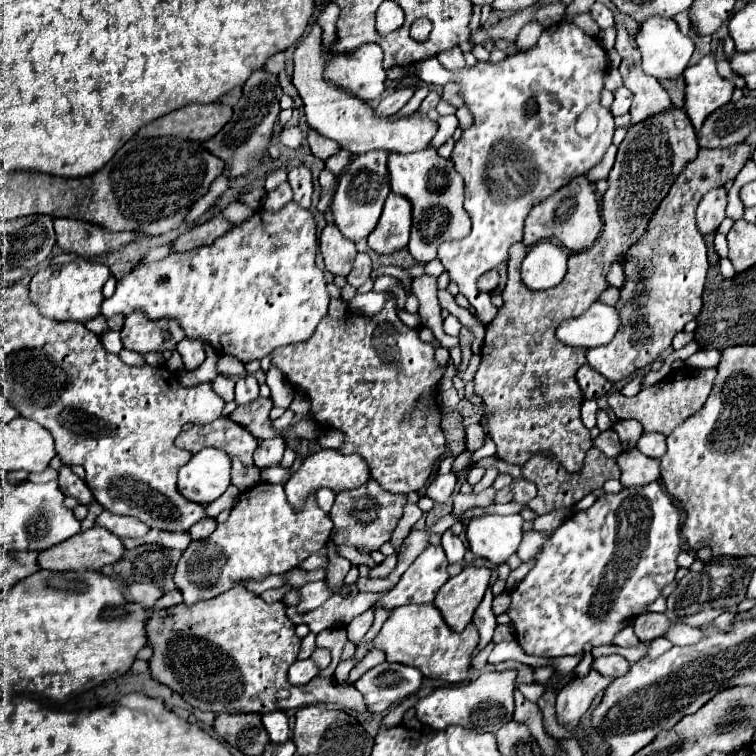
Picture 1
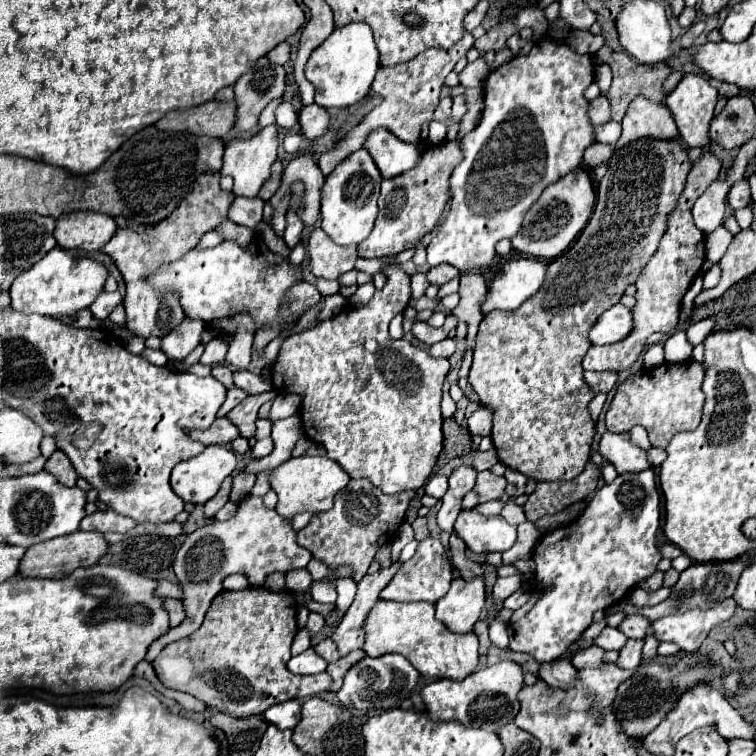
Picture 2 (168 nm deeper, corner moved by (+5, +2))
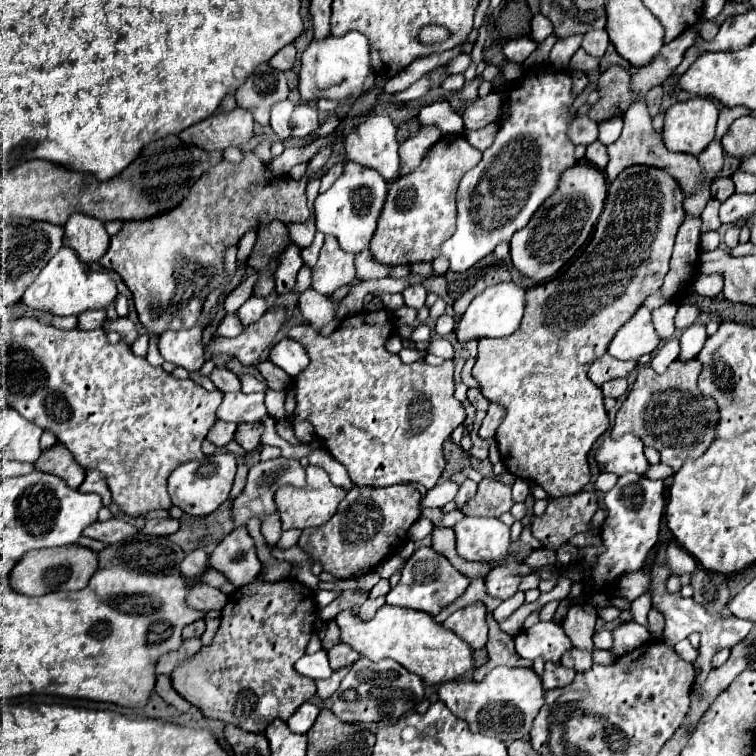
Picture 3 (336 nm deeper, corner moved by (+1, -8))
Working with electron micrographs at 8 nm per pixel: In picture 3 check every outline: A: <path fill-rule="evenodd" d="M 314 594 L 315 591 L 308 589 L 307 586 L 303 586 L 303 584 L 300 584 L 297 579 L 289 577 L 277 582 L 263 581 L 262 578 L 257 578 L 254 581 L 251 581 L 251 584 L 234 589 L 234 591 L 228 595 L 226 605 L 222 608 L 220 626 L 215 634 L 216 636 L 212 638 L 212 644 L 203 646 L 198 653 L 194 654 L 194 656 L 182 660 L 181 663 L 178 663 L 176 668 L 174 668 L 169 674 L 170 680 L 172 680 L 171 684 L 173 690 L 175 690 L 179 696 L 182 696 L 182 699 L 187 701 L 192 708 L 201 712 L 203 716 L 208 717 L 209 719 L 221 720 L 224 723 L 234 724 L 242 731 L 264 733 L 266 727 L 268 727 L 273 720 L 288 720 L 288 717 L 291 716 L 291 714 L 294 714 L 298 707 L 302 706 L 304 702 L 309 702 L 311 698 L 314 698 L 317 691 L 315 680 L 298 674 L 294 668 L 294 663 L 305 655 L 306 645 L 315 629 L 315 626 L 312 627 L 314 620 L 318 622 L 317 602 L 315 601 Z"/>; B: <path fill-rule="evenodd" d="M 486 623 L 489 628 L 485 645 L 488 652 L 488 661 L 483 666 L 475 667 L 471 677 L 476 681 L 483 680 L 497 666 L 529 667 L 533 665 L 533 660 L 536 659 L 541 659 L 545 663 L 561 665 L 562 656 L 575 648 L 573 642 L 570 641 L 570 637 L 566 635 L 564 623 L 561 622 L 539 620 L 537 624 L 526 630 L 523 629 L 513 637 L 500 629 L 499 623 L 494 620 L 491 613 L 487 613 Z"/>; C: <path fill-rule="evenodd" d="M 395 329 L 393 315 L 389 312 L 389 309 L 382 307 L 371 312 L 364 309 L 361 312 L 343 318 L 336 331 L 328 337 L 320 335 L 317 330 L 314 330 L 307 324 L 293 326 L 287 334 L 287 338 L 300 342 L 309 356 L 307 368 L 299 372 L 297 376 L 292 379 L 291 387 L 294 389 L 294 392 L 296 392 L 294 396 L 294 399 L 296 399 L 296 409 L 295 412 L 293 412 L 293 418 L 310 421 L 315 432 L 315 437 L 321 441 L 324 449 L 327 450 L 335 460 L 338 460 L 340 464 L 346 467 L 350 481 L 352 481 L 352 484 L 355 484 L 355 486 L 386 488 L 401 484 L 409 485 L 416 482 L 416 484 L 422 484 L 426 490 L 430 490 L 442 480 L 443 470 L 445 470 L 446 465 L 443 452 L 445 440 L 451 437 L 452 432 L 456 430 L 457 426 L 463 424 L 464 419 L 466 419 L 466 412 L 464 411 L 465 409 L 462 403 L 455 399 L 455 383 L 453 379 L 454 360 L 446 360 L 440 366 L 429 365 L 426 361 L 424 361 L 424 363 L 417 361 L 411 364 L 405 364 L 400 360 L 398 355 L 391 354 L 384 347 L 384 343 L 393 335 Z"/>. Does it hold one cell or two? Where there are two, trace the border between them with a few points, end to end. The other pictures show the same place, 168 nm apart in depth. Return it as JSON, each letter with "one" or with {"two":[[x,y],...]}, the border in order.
{"A":"one","B":{"two":[[513,637],[515,651],[523,658],[532,661]]},"C":"one"}

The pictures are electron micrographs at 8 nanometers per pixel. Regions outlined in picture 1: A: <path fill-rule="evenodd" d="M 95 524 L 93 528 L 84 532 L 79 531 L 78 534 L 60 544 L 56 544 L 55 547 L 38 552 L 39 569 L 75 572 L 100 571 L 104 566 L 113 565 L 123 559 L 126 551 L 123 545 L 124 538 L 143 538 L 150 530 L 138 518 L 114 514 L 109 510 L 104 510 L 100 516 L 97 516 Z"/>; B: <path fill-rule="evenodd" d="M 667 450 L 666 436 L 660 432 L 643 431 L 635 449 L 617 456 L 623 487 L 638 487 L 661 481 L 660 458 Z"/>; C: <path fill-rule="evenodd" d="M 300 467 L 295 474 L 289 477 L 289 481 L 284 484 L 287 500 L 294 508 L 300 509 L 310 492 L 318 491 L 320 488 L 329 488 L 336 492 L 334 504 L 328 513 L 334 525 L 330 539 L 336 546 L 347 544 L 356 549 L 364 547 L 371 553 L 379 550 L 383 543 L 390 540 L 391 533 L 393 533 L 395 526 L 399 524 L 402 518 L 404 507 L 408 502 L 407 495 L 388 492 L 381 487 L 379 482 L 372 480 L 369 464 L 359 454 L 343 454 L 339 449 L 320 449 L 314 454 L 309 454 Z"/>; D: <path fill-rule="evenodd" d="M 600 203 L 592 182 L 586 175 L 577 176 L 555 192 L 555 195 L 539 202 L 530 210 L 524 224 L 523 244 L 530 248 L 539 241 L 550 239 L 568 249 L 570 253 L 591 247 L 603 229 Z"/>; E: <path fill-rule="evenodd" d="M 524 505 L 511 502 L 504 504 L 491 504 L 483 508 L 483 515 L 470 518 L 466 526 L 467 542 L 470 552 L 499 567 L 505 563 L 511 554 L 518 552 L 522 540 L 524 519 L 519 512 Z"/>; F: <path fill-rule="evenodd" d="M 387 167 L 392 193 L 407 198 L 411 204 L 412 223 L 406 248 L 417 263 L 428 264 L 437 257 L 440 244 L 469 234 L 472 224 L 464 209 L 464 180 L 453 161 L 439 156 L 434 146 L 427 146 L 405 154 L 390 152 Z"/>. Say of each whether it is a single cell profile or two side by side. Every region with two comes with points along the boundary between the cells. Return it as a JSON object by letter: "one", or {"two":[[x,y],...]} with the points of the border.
{"A":{"two":[[96,525],[105,527],[122,539]]},"B":{"two":[[635,449],[650,457],[659,459]]},"C":{"two":[[370,479],[352,489],[344,489],[336,493]]},"D":"one","E":{"two":[[484,513],[501,514],[518,513]]},"F":"one"}

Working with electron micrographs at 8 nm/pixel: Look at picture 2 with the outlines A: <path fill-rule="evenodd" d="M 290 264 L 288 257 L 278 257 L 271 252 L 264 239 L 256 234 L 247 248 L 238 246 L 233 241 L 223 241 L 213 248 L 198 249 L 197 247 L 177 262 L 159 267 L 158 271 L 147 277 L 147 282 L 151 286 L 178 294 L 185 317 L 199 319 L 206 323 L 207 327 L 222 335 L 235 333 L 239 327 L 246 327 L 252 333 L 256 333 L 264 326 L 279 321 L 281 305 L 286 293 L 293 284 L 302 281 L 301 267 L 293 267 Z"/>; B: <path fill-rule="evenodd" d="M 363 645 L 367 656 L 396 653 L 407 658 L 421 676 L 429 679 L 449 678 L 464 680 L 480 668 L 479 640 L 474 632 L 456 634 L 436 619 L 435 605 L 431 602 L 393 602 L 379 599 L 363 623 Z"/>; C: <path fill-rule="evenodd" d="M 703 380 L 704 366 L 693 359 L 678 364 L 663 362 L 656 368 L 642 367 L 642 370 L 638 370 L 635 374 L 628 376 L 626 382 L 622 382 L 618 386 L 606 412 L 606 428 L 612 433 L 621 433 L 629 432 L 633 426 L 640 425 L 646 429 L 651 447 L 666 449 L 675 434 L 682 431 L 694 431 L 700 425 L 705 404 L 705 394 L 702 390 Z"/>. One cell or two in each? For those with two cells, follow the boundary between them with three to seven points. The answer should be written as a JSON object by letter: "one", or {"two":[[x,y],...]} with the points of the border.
{"A":"one","B":"one","C":"one"}

